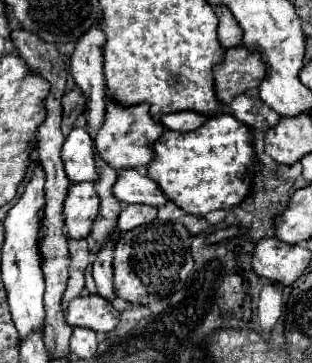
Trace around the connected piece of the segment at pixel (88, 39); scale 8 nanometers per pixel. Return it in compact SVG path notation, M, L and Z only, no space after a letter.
M96 21L78 41L76 51L70 59L70 73L76 85L82 89L88 99L88 107L84 111L86 121L90 125L90 135L104 121L106 109L106 79L104 79L104 43L106 35Z

